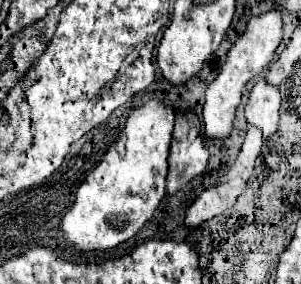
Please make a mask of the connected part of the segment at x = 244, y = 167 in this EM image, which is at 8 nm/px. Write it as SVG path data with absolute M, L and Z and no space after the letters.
M248 126L248 132L246 132L246 138L244 138L244 144L240 148L240 154L238 154L236 162L230 166L230 170L224 174L224 178L218 184L214 184L214 186L206 188L204 192L200 192L196 196L196 200L188 206L188 210L186 210L186 226L190 226L190 228L200 226L202 222L206 222L206 220L210 220L214 216L224 214L226 210L230 210L236 204L236 198L242 194L242 190L244 190L244 186L246 186L252 170L254 170L254 162L260 156L262 142L264 142L262 140L262 132L256 126Z

